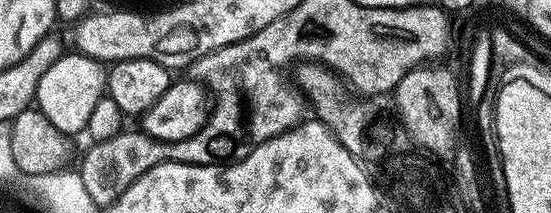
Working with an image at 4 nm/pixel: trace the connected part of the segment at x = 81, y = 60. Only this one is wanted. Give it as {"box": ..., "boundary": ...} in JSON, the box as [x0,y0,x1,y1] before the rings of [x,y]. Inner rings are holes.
{"box":[36,53,107,137],"boundary":[[[65,53],[47,73],[40,79],[36,107],[42,111],[57,129],[71,137],[85,132],[88,125],[88,116],[96,101],[100,101],[107,94],[106,76],[107,68],[99,60],[81,53]]]}

